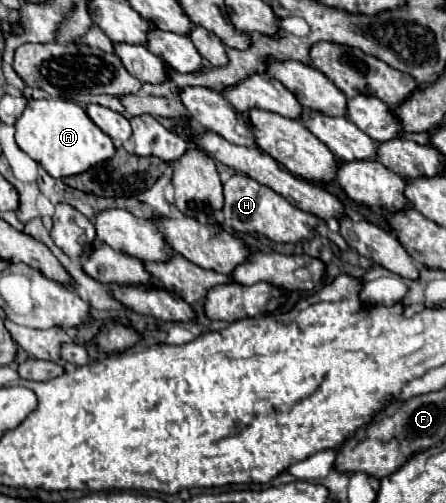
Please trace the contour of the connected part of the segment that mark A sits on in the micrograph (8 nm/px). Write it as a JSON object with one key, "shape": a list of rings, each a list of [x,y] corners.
{"shape":[[[30,100],[24,114],[16,122],[16,144],[36,160],[52,178],[82,174],[88,168],[112,158],[114,144],[86,114],[82,106],[70,100]]]}

